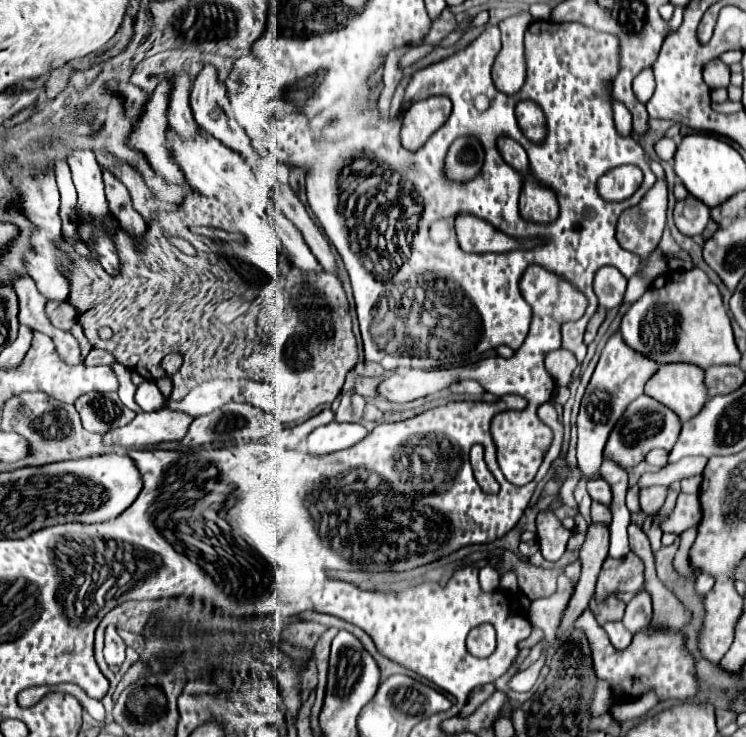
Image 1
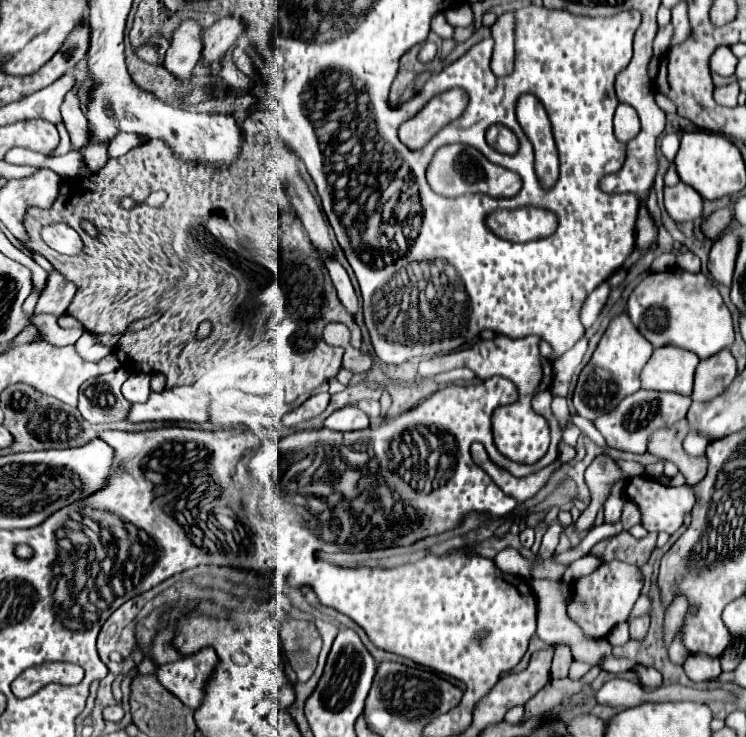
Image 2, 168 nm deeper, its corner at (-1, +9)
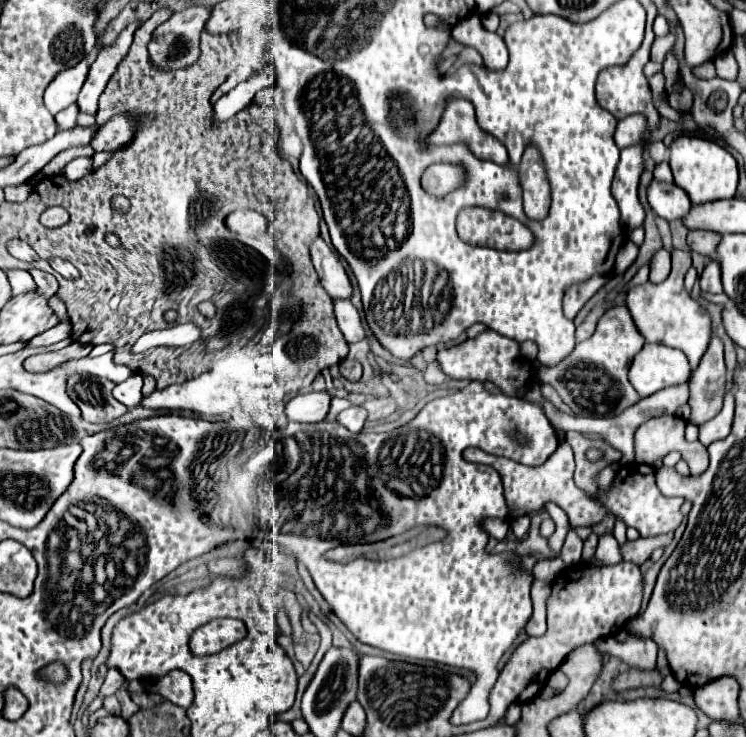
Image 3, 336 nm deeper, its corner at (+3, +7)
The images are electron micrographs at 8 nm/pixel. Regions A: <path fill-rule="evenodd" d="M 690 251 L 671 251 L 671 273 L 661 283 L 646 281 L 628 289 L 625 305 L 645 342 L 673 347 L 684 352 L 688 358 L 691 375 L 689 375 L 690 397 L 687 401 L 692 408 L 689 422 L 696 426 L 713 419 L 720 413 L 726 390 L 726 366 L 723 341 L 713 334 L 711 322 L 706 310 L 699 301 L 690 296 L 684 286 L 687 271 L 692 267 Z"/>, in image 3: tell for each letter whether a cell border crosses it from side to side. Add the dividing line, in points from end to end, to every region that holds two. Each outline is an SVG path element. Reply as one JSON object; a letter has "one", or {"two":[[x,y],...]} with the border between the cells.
{"A":{"two":[[712,333],[707,347],[689,380]]}}

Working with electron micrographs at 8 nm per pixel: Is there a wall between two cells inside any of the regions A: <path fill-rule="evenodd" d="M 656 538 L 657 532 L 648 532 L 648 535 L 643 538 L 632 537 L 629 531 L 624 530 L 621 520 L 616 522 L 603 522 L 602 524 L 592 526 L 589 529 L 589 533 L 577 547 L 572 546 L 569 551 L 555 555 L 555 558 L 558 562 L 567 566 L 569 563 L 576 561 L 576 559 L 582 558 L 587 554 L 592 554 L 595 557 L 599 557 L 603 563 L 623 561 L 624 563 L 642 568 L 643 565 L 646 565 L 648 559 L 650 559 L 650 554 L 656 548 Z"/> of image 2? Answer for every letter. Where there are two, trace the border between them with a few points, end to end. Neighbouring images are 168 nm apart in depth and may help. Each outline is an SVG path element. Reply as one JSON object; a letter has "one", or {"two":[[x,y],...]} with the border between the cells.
{"A":{"two":[[624,530],[604,540],[600,540],[589,553]]}}

